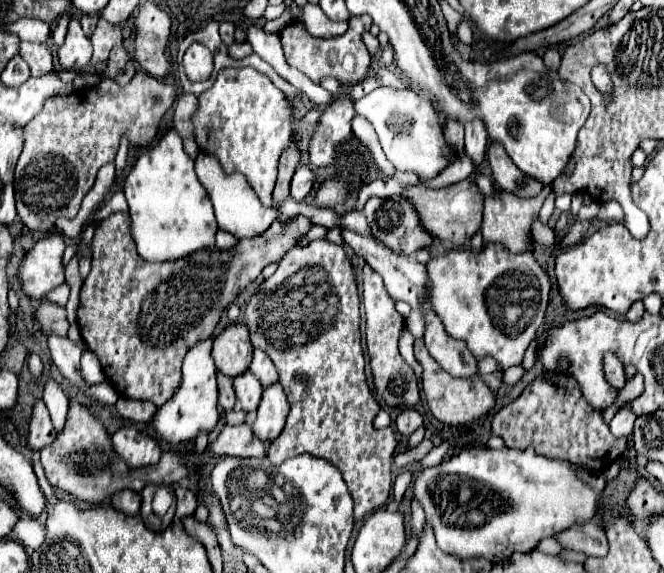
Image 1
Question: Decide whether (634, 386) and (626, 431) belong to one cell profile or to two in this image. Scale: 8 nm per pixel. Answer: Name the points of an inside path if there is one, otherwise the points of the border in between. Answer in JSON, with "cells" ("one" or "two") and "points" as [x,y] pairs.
{"cells":"two","points":[[609,424],[614,415],[623,408]]}

